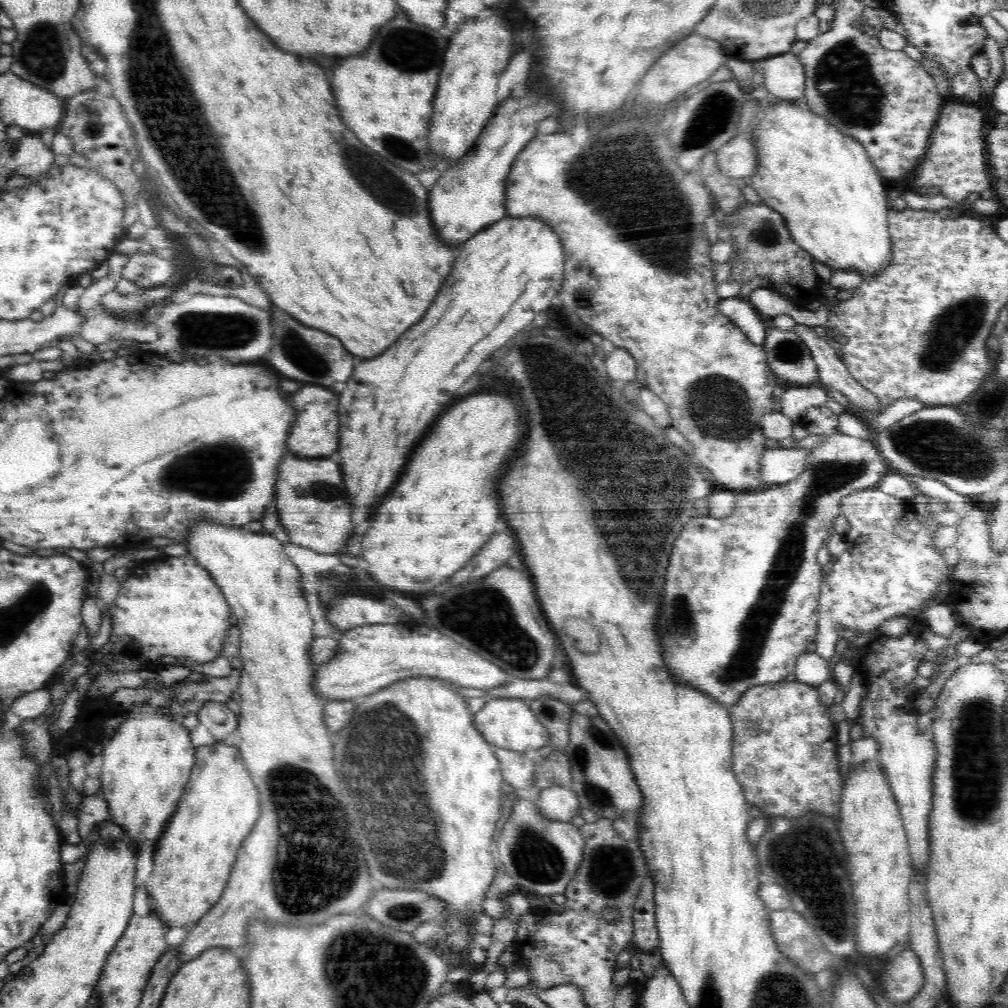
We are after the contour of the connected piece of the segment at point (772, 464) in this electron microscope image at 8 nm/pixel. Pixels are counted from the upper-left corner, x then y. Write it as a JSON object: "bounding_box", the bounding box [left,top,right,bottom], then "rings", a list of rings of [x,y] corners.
{"bounding_box":[760,447,810,487],"rings":[[[772,447],[764,452],[760,460],[760,482],[765,487],[790,482],[798,478],[808,465],[810,451]]]}

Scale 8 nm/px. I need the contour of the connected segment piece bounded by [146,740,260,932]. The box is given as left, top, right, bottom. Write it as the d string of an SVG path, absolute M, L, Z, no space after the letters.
M216 740L195 747L195 757L194 768L184 788L184 794L176 804L176 812L166 822L160 840L156 842L152 870L146 880L148 895L155 901L152 913L166 921L168 928L180 927L188 932L220 902L219 898L224 894L230 871L235 865L238 849L260 816L259 792L242 761L239 747Z

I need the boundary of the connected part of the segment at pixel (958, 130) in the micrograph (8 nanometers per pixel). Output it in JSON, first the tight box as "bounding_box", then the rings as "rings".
{"bounding_box":[908,99,992,201],"rings":[[[947,99],[932,130],[922,164],[911,173],[914,178],[908,183],[910,190],[921,191],[922,187],[934,186],[940,188],[940,194],[952,198],[953,201],[964,201],[972,192],[981,194],[990,189],[992,178],[987,168],[986,127],[982,110],[978,107]]]}

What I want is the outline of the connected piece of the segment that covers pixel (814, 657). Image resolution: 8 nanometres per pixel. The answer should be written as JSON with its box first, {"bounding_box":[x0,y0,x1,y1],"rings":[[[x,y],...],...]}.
{"bounding_box":[795,651,832,688],"rings":[[[816,651],[806,652],[795,662],[796,681],[817,688],[822,682],[832,679],[832,667],[832,662],[826,661]]]}

